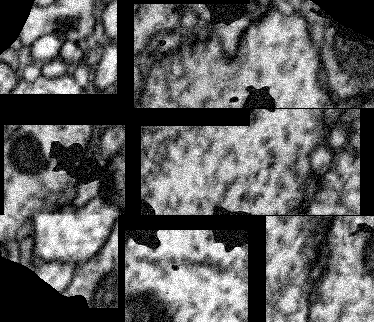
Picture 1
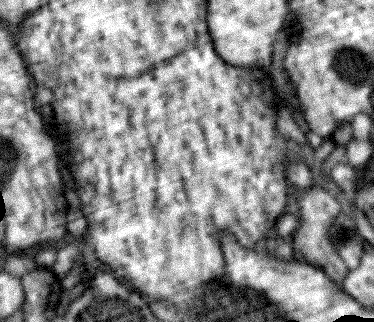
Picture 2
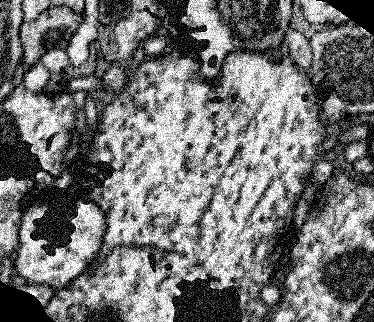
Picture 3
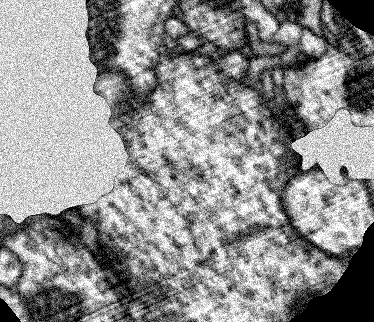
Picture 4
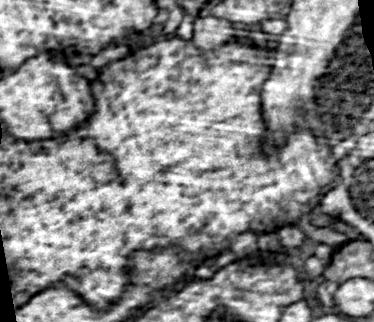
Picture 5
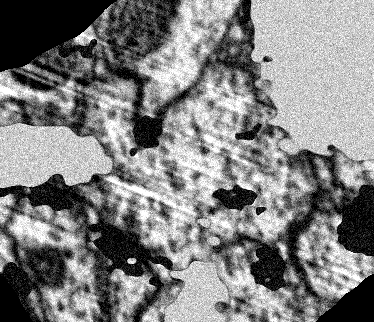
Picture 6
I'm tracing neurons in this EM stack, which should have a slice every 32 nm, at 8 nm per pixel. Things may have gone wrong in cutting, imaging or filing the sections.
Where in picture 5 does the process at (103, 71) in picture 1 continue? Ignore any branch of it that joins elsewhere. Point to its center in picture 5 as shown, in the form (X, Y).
(210, 33)

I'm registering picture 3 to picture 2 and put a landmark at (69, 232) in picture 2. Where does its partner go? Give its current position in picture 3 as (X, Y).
(331, 170)

